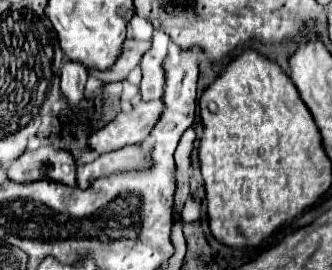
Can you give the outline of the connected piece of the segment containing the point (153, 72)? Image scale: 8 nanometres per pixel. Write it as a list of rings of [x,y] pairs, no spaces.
[[[154,30],[152,48],[144,54],[144,58],[140,62],[140,68],[142,68],[140,94],[142,94],[142,100],[160,100],[162,98],[162,84],[164,84],[162,60],[168,54],[168,42],[170,42],[170,36],[166,32]]]

